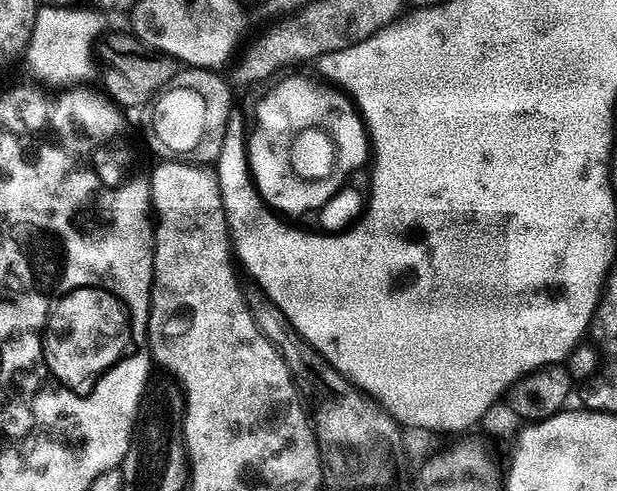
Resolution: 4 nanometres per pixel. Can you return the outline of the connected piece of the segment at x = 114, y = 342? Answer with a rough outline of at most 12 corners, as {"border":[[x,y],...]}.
{"border":[[79,291],[51,319],[53,377],[95,391],[139,355],[131,305]]}

